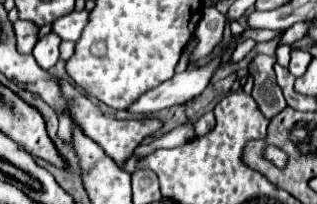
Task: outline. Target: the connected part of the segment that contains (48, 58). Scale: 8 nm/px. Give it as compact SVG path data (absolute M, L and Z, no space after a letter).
M54 32L46 34L42 40L36 42L34 58L40 68L50 70L58 62L58 46L60 46L60 40L58 40L58 36L54 36Z

